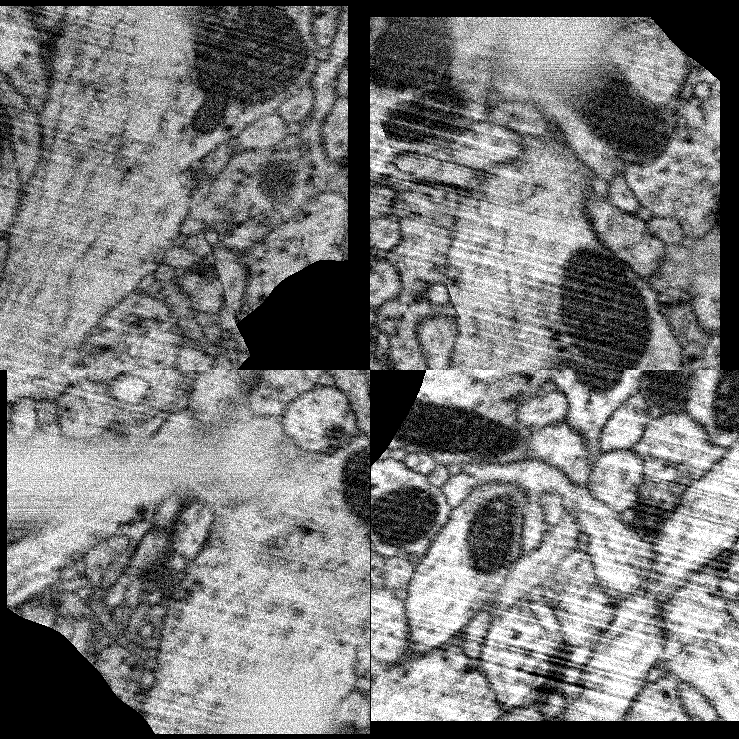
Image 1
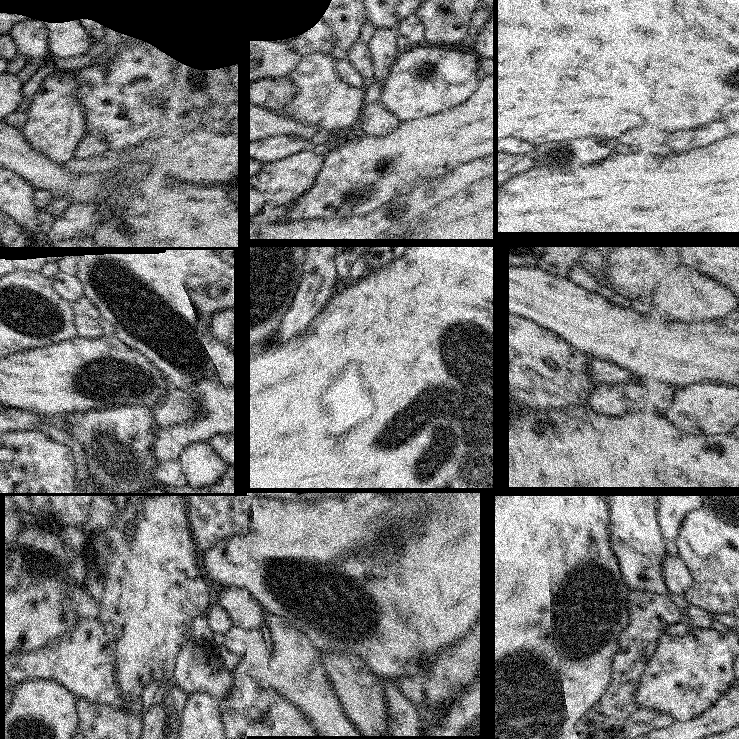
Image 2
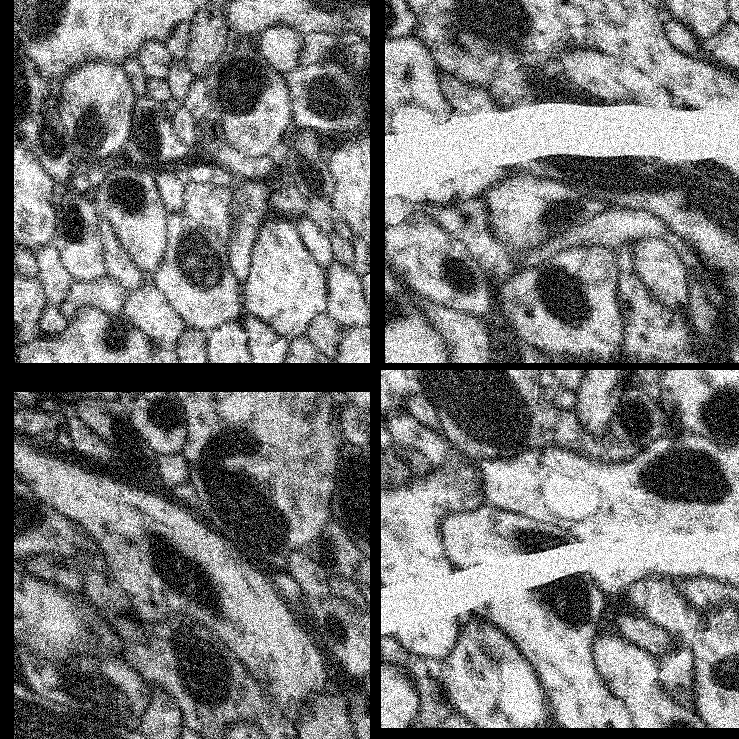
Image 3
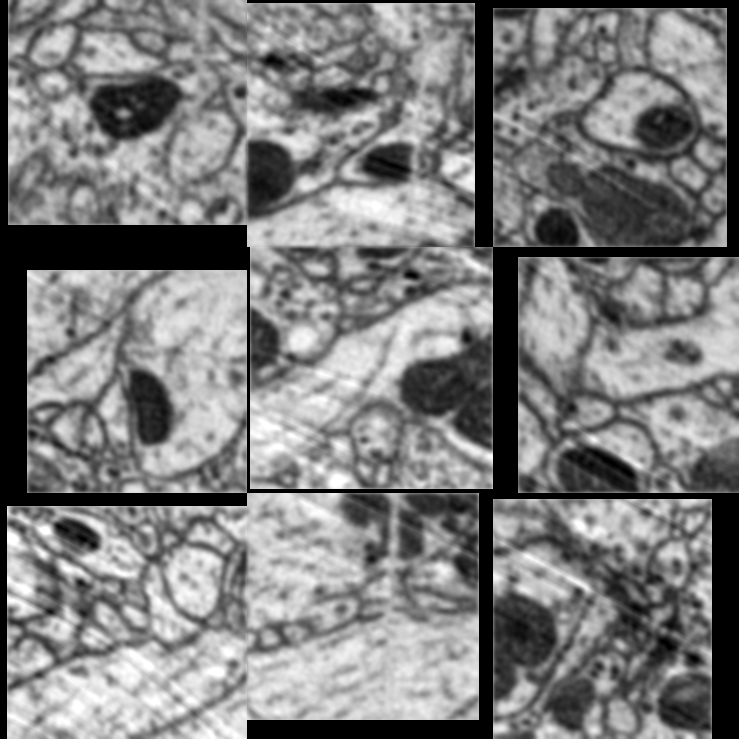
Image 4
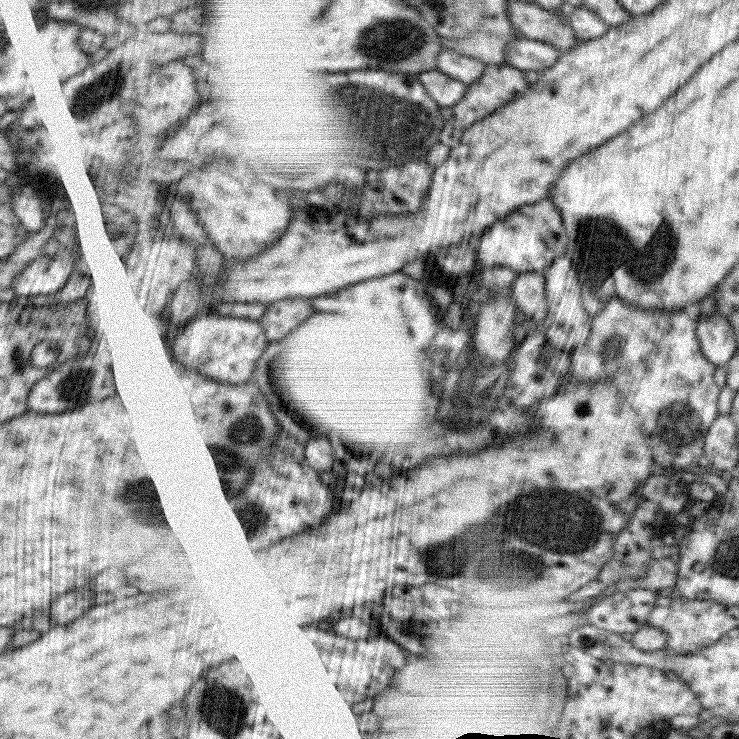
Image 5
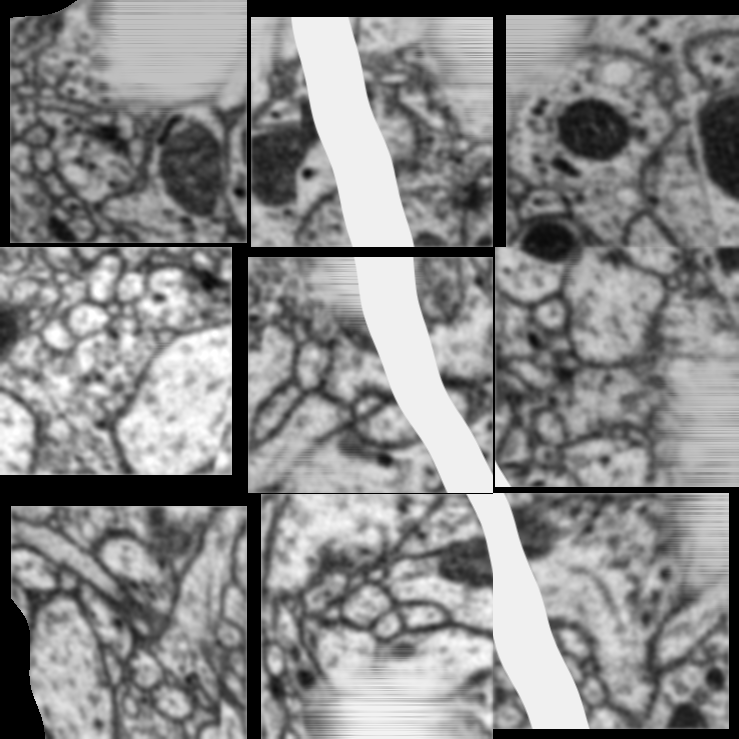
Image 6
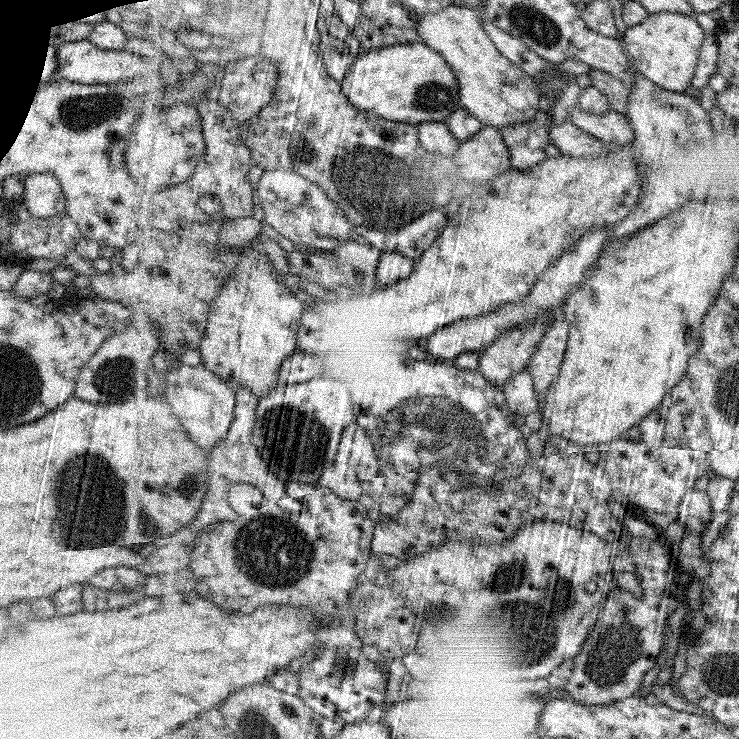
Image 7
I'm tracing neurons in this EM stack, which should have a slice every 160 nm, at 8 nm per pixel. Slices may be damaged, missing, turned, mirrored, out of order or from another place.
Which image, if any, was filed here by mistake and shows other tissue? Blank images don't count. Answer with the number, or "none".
3

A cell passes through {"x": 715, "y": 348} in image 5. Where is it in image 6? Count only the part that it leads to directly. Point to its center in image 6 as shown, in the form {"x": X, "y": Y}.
{"x": 82, "y": 319}

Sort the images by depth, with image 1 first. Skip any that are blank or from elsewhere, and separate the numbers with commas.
1, 2, 5, 4, 7, 6

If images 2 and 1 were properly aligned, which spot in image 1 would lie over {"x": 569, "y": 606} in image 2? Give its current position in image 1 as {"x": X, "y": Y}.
{"x": 592, "y": 320}

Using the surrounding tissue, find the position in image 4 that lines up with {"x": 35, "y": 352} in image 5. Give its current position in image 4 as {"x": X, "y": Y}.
{"x": 348, "y": 131}

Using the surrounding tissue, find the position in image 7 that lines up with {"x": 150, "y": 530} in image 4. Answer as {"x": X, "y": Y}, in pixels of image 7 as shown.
{"x": 608, "y": 3}

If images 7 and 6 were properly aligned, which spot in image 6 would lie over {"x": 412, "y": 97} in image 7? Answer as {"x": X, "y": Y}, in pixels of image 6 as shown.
{"x": 442, "y": 647}

